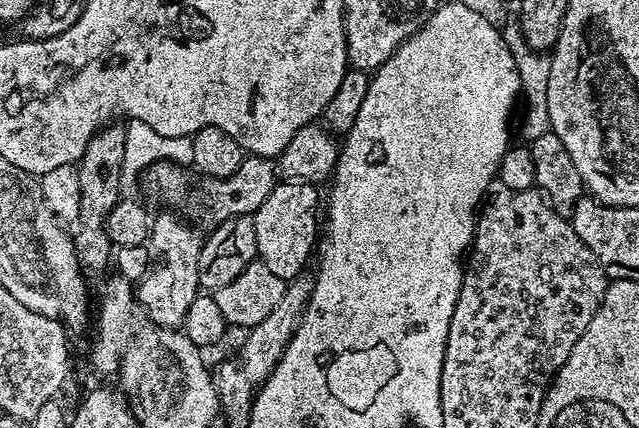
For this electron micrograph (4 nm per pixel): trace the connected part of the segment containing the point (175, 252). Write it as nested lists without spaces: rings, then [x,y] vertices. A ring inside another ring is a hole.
[[[162,210],[158,217],[153,217],[149,225],[148,244],[155,257],[162,256],[162,261],[158,265],[155,263],[136,284],[136,295],[142,309],[151,320],[163,326],[181,325],[186,319],[188,306],[192,306],[194,299],[200,295],[198,255],[204,236],[193,223],[179,216],[173,211]]]

